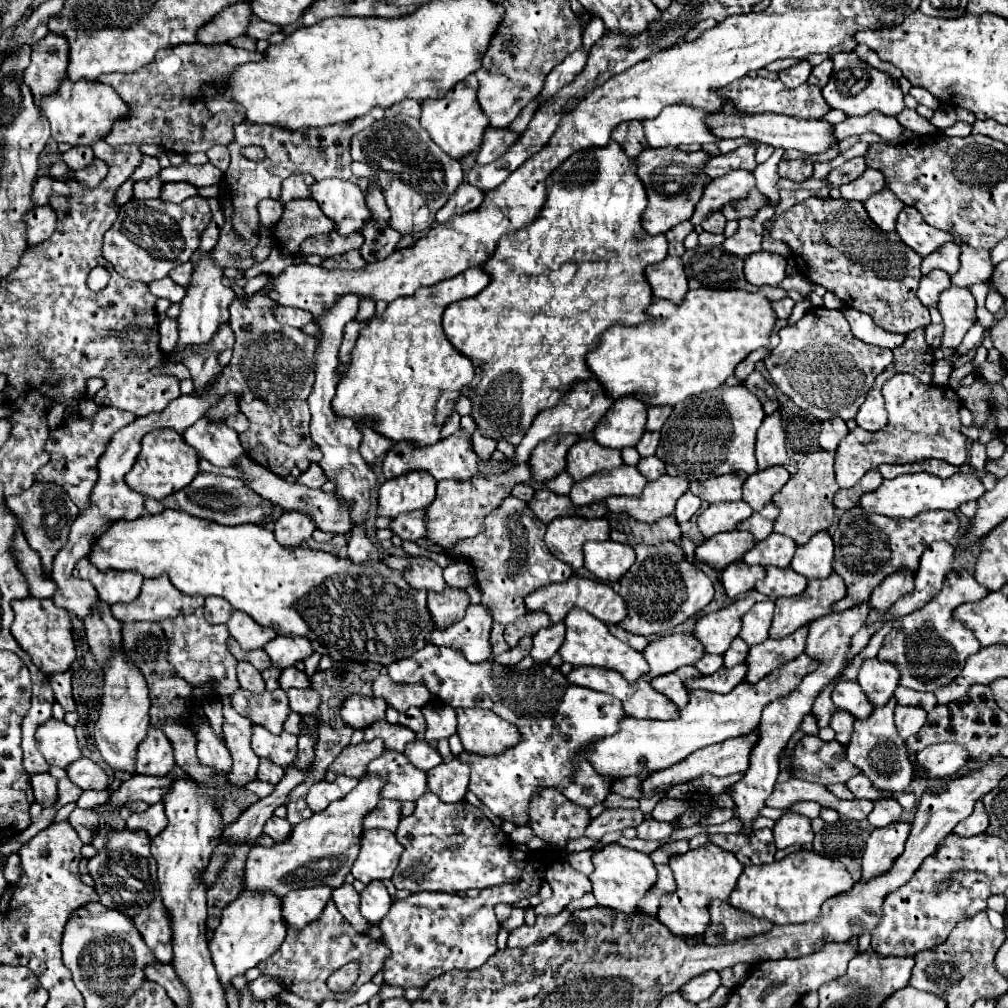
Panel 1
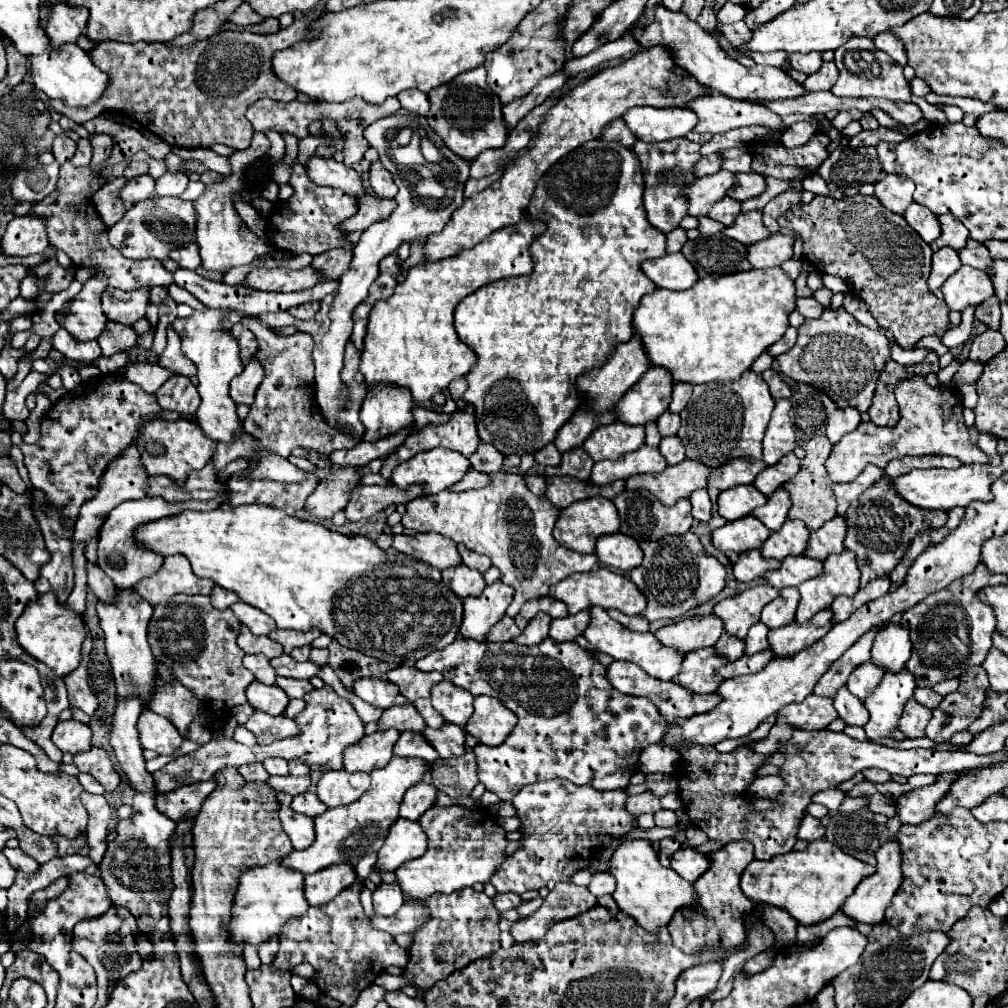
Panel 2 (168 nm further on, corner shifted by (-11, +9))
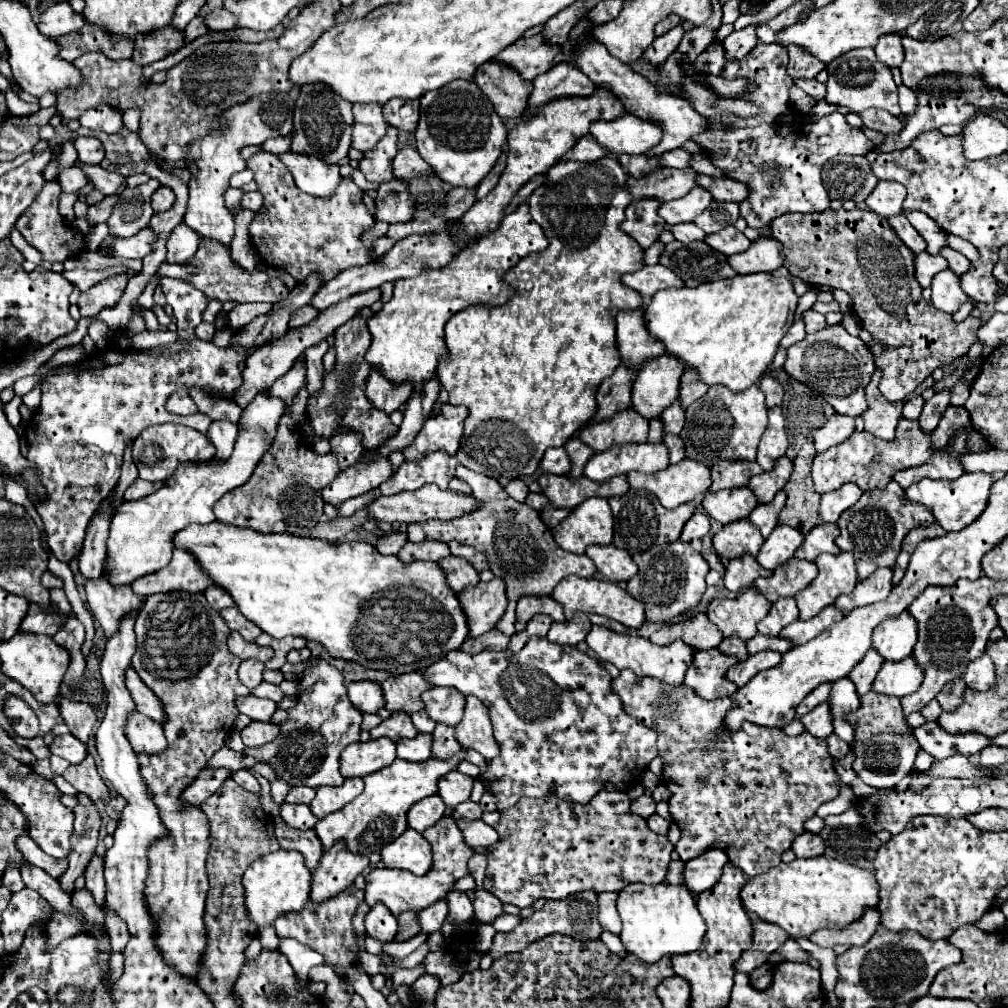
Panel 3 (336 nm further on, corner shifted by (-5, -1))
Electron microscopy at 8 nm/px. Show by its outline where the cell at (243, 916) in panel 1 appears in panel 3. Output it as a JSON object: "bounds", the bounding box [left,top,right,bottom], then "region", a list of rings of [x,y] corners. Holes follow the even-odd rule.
{"bounds":[242,848,310,926],"region":[[[280,848],[278,852],[258,858],[246,868],[242,884],[246,890],[246,908],[256,926],[270,926],[278,916],[298,912],[310,900],[310,870],[306,868],[300,852],[294,850]]]}

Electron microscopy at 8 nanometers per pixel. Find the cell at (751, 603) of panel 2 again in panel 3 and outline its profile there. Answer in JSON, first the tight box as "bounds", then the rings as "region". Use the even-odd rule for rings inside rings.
{"bounds":[706,588,772,640],"region":[[[748,588],[732,600],[712,600],[706,614],[724,638],[738,634],[742,640],[750,640],[758,632],[756,626],[768,614],[770,606],[772,602],[766,600],[756,588]]]}

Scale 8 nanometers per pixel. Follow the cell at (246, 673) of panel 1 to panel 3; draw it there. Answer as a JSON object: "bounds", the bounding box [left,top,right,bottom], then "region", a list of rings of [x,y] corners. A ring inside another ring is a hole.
{"bounds":[238,660,264,690],"region":[[[242,660],[238,668],[238,678],[244,686],[252,690],[262,682],[262,672],[264,672],[264,664],[260,660]]]}

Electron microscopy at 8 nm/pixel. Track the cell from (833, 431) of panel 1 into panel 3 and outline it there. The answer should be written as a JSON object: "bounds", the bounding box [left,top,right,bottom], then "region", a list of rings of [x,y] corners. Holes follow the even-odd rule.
{"bounds":[814,414,854,452],"region":[[[832,414],[822,428],[814,432],[814,446],[818,452],[826,452],[830,446],[836,446],[850,438],[854,432],[854,418]]]}

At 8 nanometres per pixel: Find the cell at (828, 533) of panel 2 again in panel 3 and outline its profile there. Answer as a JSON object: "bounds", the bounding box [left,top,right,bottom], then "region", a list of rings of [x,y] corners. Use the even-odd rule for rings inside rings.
{"bounds":[794,524,840,560],"region":[[[818,524],[818,528],[812,528],[804,536],[804,542],[794,556],[800,560],[816,560],[822,552],[840,554],[840,548],[834,544],[838,532],[838,524]]]}

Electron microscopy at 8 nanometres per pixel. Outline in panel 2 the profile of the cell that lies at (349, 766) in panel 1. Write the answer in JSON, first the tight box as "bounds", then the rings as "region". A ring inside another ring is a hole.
{"bounds":[344,730,398,772],"region":[[[398,730],[374,732],[370,736],[360,738],[356,744],[346,746],[344,750],[344,770],[346,772],[372,772],[376,768],[384,768],[392,758],[392,746],[398,740]]]}

